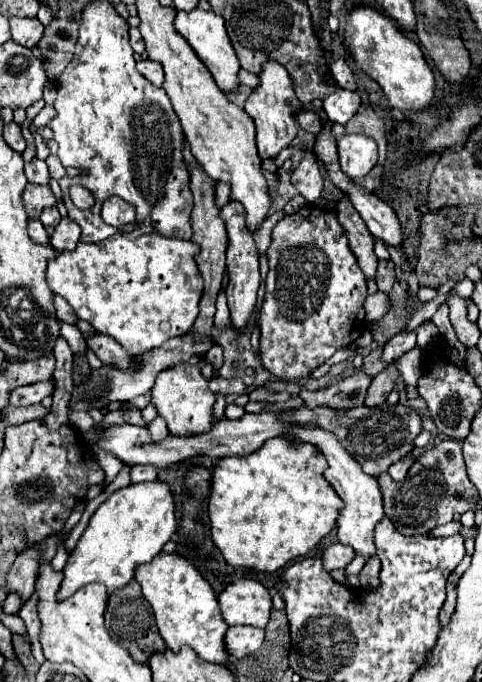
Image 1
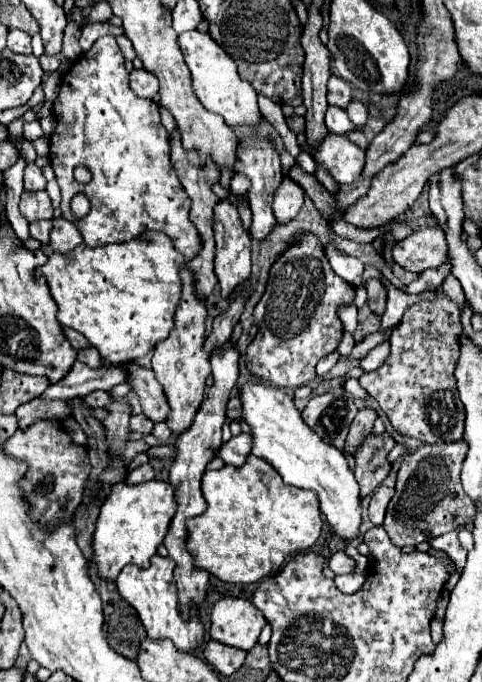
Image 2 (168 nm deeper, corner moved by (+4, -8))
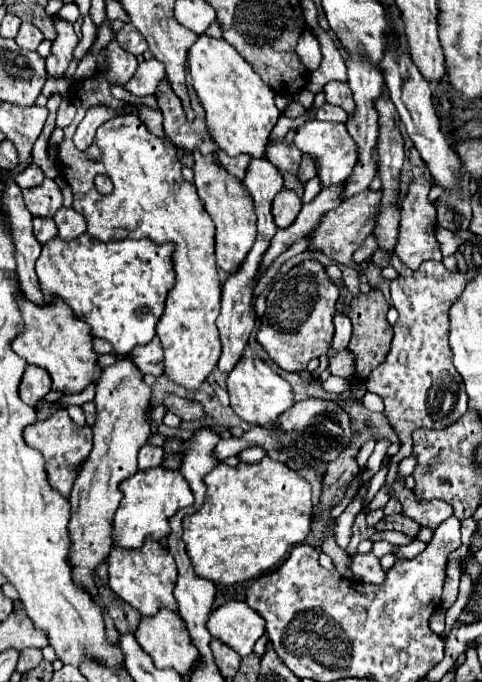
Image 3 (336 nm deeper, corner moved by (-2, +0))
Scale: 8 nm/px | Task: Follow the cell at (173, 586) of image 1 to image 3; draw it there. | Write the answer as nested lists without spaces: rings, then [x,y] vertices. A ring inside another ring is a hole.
[[[150,537],[150,541],[146,541],[146,545],[142,545],[142,549],[122,549],[118,545],[112,545],[110,553],[108,553],[108,579],[110,579],[110,589],[124,599],[126,603],[130,603],[134,609],[138,609],[142,615],[150,617],[154,613],[158,613],[160,607],[168,607],[172,611],[178,609],[176,599],[172,595],[174,585],[176,585],[176,565],[174,565],[174,557],[170,557],[170,553]]]

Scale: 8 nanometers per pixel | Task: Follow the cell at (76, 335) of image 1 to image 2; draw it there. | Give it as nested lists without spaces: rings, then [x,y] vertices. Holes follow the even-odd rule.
[[[76,361],[64,379],[50,385],[40,397],[68,401],[72,397],[84,397],[96,389],[108,391],[110,387],[124,383],[124,373],[120,369],[92,369],[86,363]]]

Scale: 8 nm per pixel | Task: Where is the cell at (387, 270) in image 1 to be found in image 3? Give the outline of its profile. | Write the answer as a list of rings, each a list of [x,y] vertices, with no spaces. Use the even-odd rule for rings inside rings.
[[[372,289],[366,295],[360,293],[358,297],[352,297],[352,301],[350,301],[348,309],[346,309],[346,315],[350,317],[352,327],[354,327],[352,339],[348,343],[348,351],[354,353],[354,359],[356,359],[354,361],[354,365],[356,365],[354,379],[368,379],[368,375],[386,359],[386,355],[390,351],[392,327],[386,321],[388,309],[390,309],[390,305],[388,305],[388,301],[384,299],[384,295],[378,289]]]

